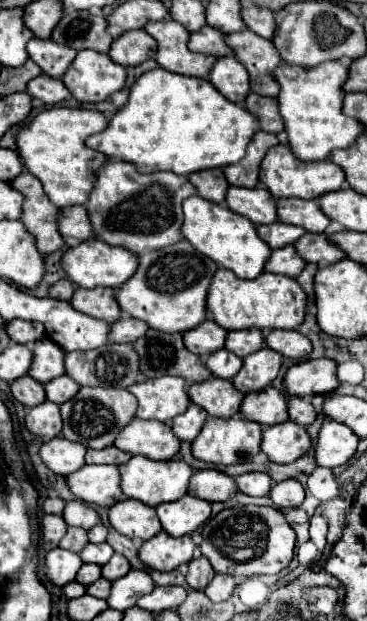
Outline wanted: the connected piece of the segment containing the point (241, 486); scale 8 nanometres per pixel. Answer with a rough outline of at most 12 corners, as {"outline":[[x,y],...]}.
{"outline":[[243,473],[235,485],[245,495],[265,497],[273,481],[265,473]]}

